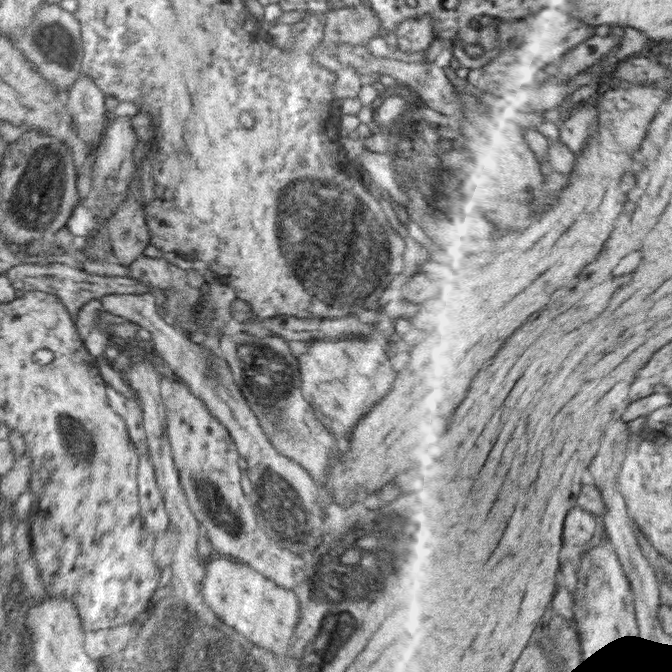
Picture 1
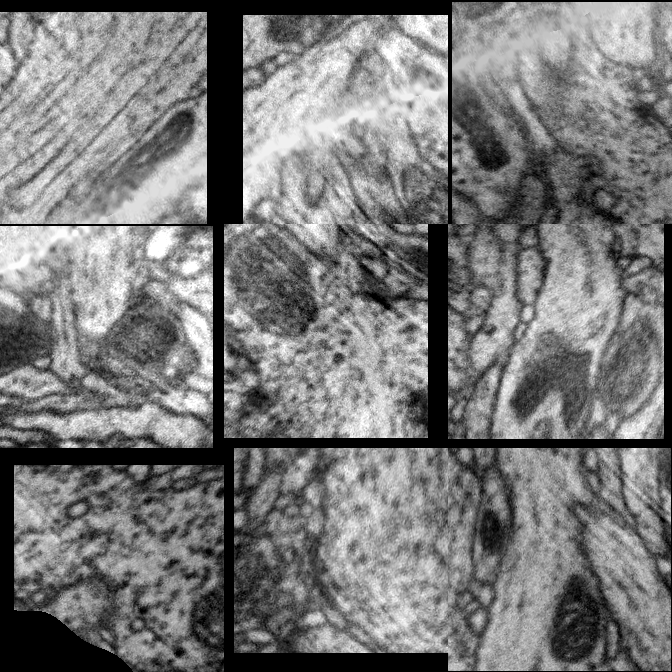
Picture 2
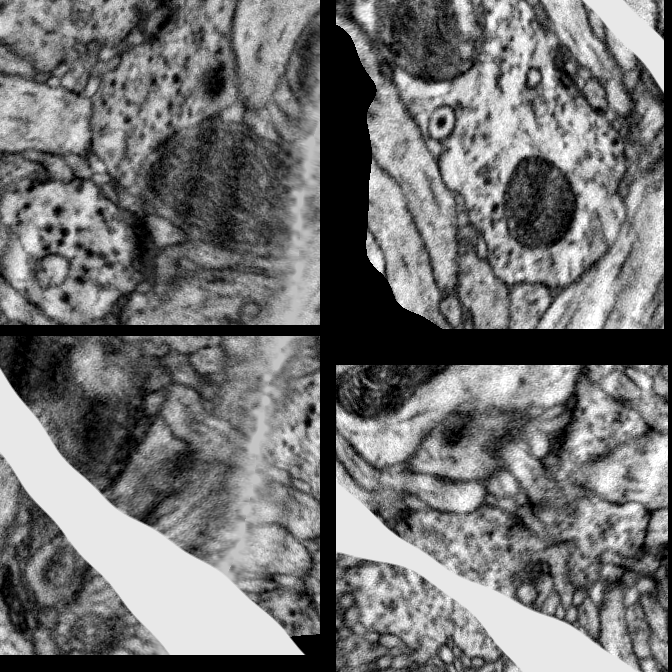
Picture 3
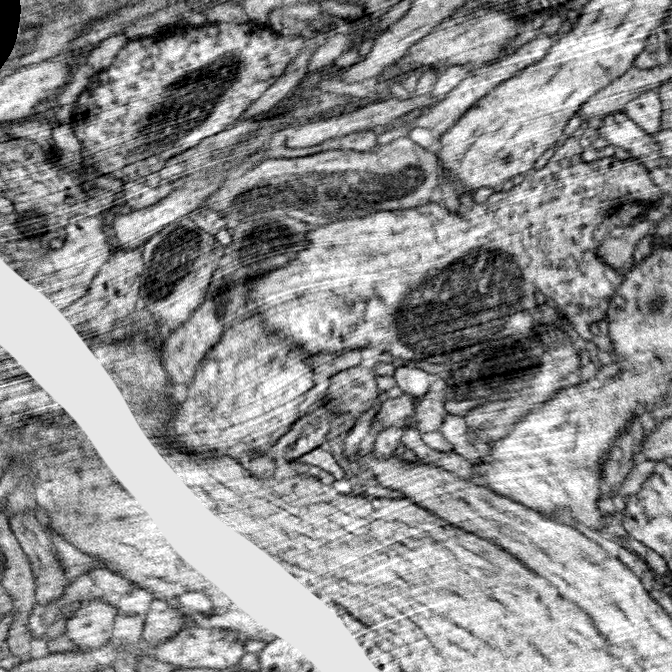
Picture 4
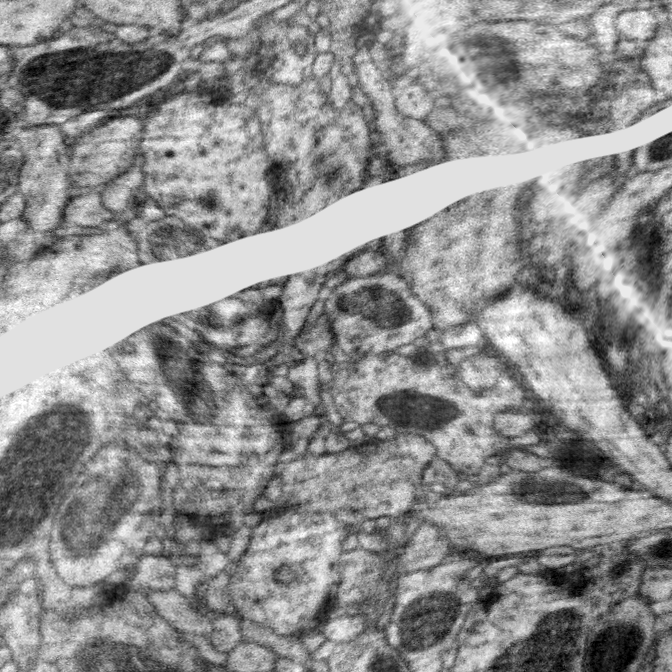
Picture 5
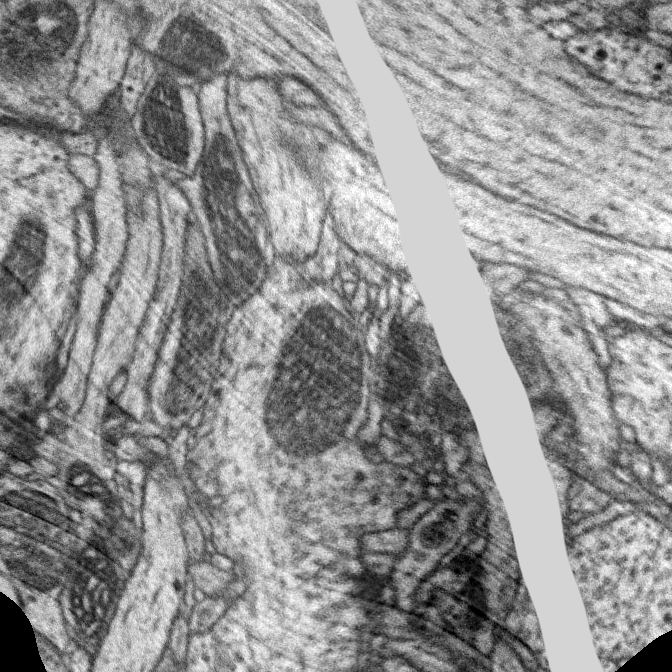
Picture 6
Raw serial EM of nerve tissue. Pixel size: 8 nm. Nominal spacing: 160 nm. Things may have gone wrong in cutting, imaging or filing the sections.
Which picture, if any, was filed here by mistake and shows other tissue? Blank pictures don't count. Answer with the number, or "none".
5

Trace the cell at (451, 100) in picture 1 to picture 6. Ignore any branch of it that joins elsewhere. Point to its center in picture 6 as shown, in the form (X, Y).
(434, 536)

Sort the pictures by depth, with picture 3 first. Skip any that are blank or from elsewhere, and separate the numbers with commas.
3, 2, 1, 6, 4

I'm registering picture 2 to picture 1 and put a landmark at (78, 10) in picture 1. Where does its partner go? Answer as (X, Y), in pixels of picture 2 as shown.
(473, 592)

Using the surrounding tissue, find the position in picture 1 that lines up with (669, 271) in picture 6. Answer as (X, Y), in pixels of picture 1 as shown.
(643, 124)

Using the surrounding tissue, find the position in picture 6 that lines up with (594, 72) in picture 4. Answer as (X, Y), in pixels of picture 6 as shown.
(175, 582)

